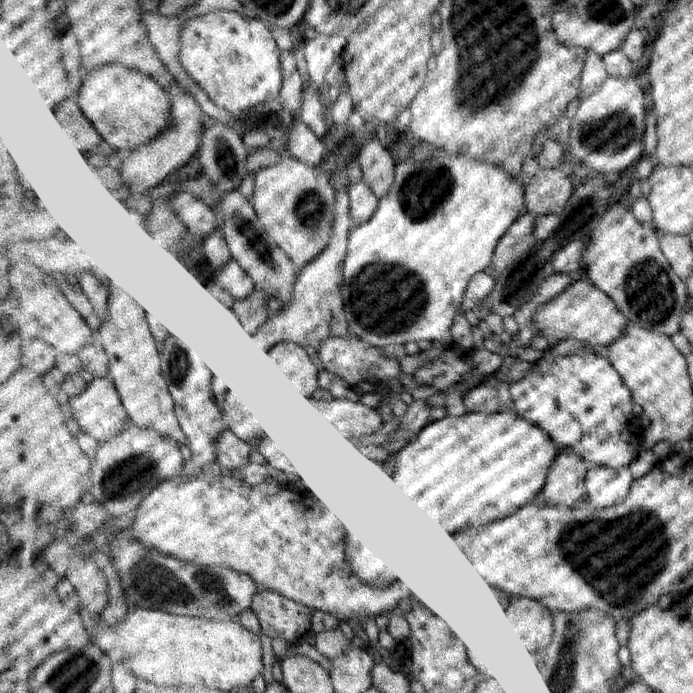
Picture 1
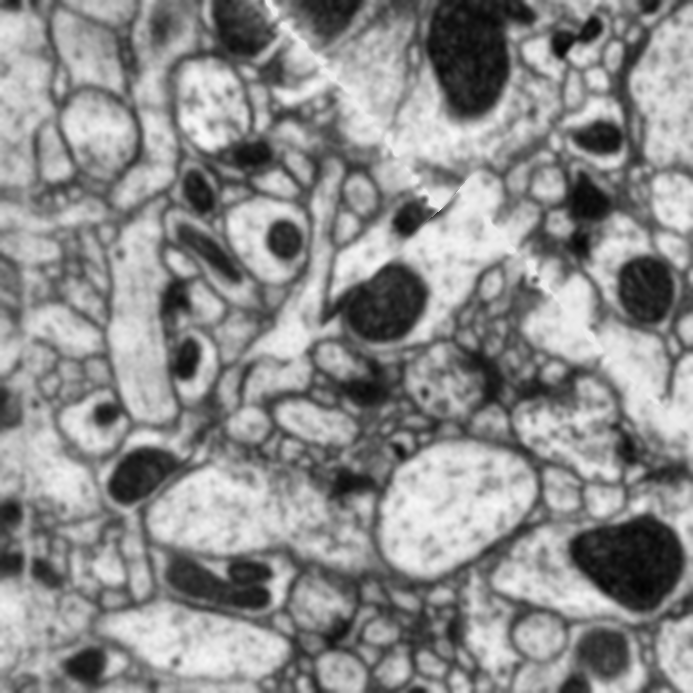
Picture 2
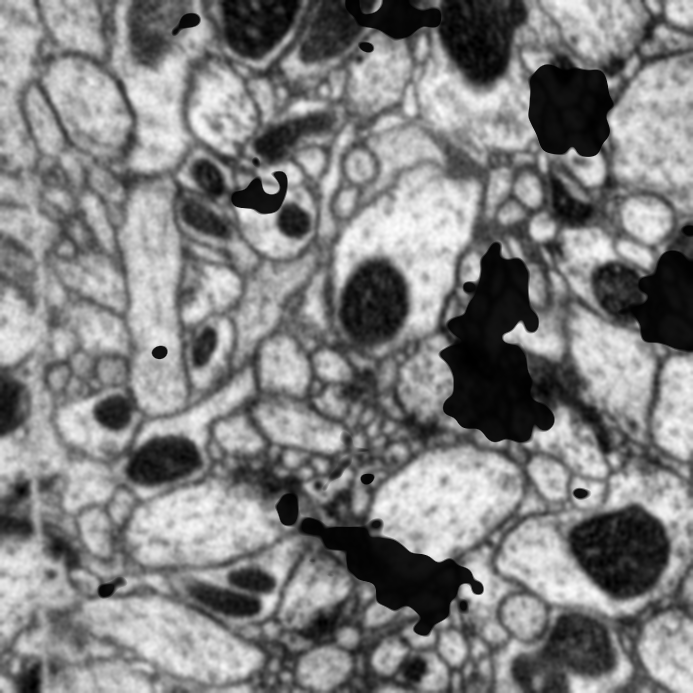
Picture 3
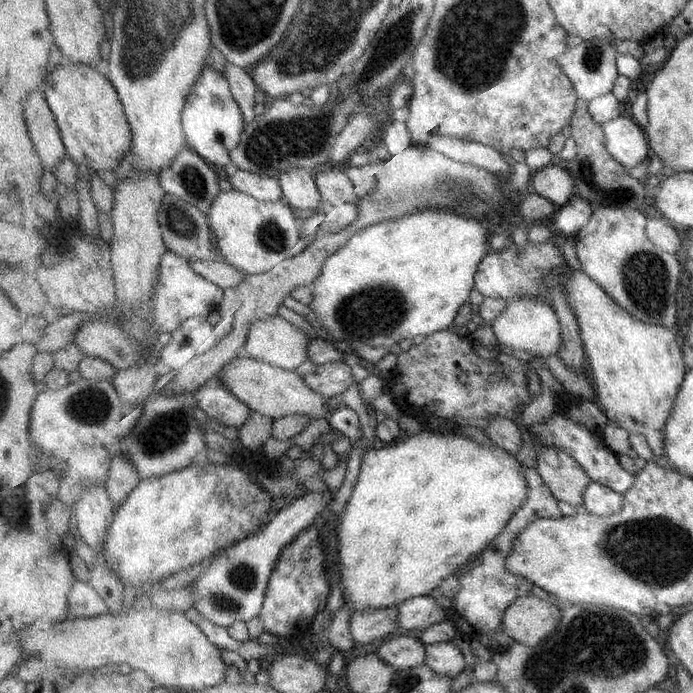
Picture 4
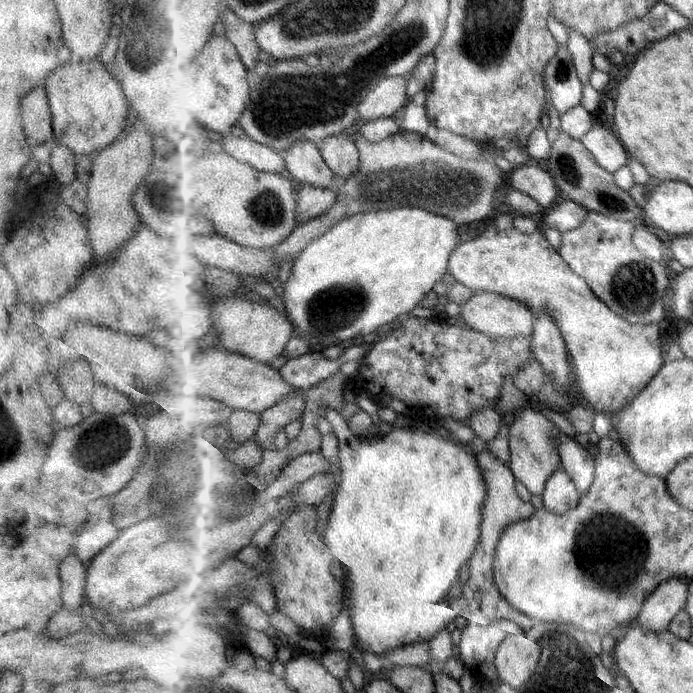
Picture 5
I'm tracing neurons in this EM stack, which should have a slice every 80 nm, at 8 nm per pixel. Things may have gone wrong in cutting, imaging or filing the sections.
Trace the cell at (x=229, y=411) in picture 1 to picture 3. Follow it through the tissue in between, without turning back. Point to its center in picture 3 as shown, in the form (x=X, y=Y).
(x=281, y=365)

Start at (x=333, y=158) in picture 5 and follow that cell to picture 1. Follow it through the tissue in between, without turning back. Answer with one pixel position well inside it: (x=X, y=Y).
(x=376, y=166)

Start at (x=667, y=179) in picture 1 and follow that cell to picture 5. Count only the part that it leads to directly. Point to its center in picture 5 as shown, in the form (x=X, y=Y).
(x=676, y=209)

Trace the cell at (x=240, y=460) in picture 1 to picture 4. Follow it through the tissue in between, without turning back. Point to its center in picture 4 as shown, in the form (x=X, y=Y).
(x=218, y=400)

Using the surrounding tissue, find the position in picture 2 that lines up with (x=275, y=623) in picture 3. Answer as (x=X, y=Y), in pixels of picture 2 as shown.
(x=286, y=618)

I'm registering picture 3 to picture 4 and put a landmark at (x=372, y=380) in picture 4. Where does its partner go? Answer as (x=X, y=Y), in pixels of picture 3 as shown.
(x=373, y=403)

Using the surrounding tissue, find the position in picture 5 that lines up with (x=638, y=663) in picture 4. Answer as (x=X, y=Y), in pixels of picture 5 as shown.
(x=603, y=692)

